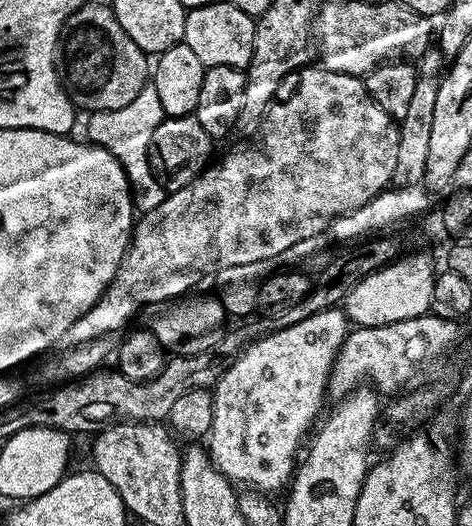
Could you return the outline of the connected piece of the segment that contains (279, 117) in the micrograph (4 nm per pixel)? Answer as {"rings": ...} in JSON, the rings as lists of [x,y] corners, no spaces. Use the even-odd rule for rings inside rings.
{"rings":[[[309,66],[303,69],[299,73],[298,79],[300,79],[300,85],[289,94],[288,100],[277,99],[272,107],[265,112],[264,119],[255,129],[254,135],[256,137],[249,144],[240,144],[237,148],[230,149],[217,164],[216,161],[209,163],[208,167],[194,178],[194,182],[190,182],[182,190],[167,193],[160,206],[143,213],[135,221],[132,230],[132,243],[129,244],[126,254],[114,274],[112,285],[105,290],[102,298],[98,298],[98,302],[94,302],[94,306],[90,306],[90,310],[86,310],[86,314],[82,314],[82,318],[78,318],[78,322],[74,322],[74,326],[70,326],[70,330],[66,330],[66,334],[62,334],[58,347],[43,361],[43,363],[45,362],[44,376],[50,380],[48,382],[67,382],[73,378],[85,376],[88,372],[97,371],[103,365],[100,363],[108,355],[109,359],[119,349],[120,341],[129,331],[130,325],[128,323],[135,316],[137,318],[138,313],[145,305],[183,297],[195,289],[192,287],[199,280],[206,279],[208,275],[209,279],[213,274],[226,270],[226,266],[250,266],[254,262],[276,260],[286,250],[290,250],[290,246],[298,246],[298,242],[306,242],[306,238],[314,238],[327,233],[334,218],[338,218],[350,210],[358,210],[358,206],[366,206],[366,202],[370,202],[370,198],[385,191],[393,183],[394,165],[398,162],[400,125],[393,120],[390,114],[386,114],[386,110],[382,110],[382,106],[378,106],[378,102],[374,102],[374,98],[370,98],[363,79],[345,72],[335,72],[323,66]]]}

